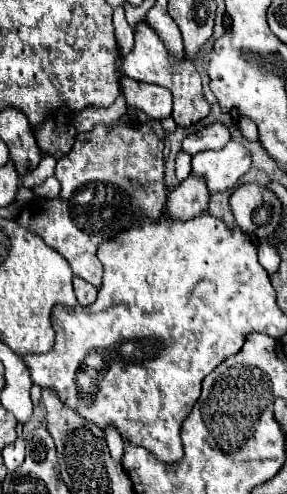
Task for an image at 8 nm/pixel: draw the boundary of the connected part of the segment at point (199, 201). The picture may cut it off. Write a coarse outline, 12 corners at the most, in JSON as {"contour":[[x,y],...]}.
{"contour":[[188,176],[168,194],[164,214],[190,220],[206,210],[206,184]]}

